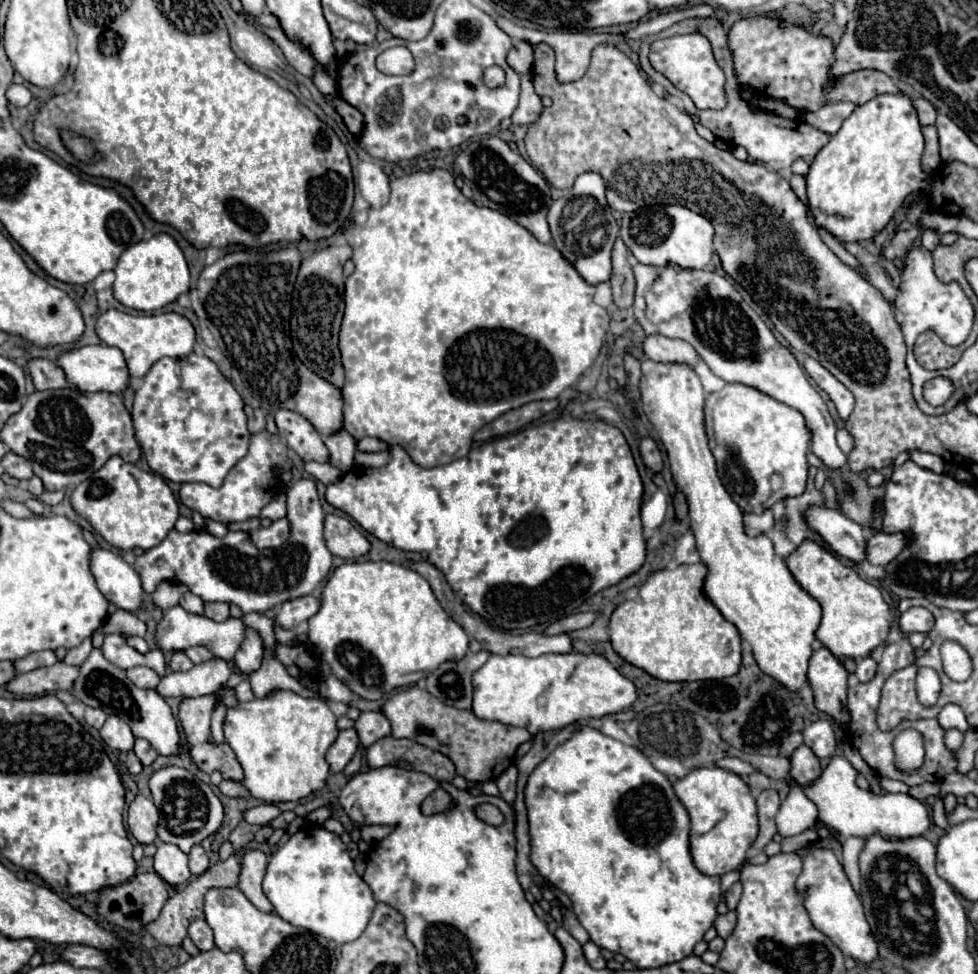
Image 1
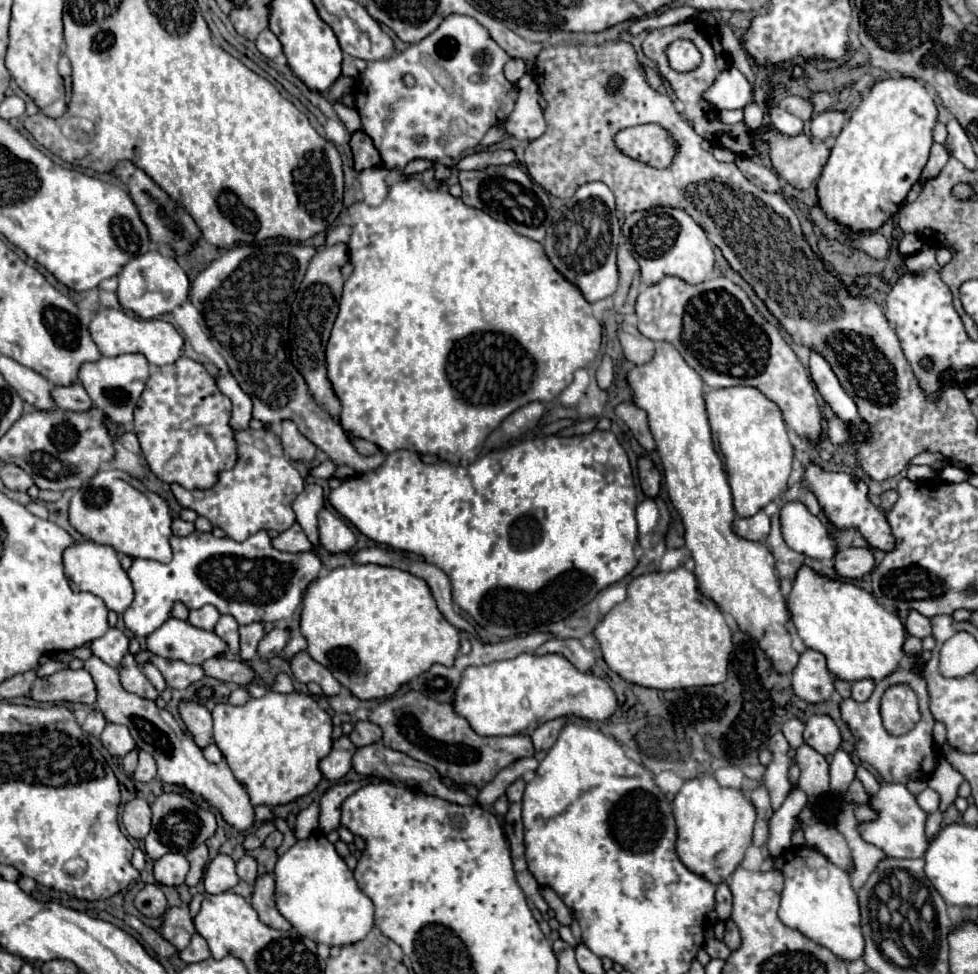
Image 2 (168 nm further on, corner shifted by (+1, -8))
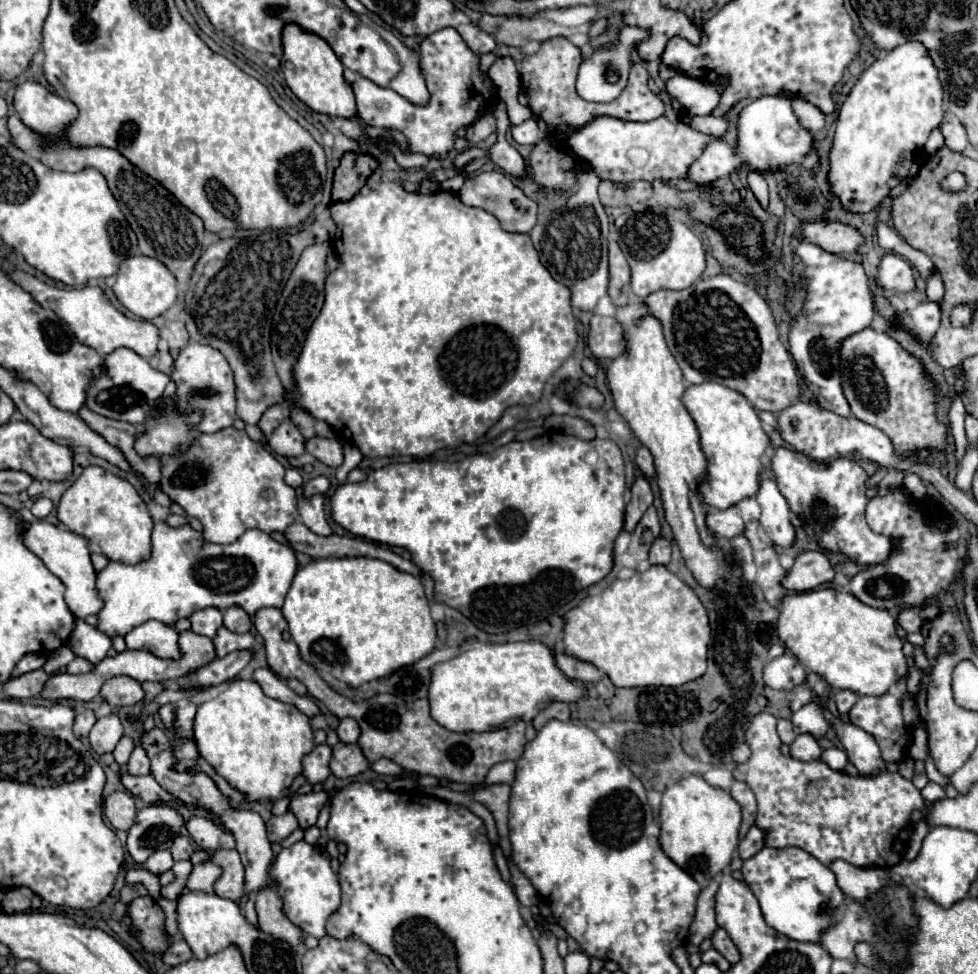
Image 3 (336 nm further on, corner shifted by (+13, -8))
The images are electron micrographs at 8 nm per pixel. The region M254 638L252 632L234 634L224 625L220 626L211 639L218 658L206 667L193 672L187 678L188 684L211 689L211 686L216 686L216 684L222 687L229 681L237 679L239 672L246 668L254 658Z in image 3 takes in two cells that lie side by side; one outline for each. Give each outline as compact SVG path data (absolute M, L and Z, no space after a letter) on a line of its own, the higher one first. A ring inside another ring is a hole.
M224 625L218 628L214 637L211 639L216 649L216 656L219 658L226 657L230 652L235 650L253 650L254 635L251 633L234 634Z
M235 650L230 652L226 657L216 658L211 664L206 667L199 668L193 672L187 682L190 685L198 685L211 689L211 686L224 686L233 679L237 679L239 672L246 668L252 659L255 652L253 650Z

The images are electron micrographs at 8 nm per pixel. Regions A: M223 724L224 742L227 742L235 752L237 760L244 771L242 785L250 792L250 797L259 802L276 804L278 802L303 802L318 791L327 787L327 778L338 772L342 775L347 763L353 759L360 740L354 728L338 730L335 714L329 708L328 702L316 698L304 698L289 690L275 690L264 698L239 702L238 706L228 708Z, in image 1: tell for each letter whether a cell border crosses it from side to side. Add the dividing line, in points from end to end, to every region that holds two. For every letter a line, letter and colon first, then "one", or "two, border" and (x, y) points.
A: two, border (339, 731), (325, 753), (325, 759), (332, 774)

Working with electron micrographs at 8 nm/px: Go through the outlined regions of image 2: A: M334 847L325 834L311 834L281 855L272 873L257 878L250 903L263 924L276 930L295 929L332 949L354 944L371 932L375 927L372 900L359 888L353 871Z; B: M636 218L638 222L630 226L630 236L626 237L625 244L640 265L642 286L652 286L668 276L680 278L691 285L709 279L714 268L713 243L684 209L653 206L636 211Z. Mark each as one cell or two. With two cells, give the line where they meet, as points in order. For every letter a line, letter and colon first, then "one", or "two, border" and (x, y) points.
A: two, border (272, 873), (274, 876), (275, 907), (293, 928)
B: one

